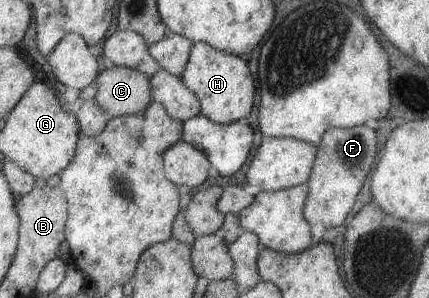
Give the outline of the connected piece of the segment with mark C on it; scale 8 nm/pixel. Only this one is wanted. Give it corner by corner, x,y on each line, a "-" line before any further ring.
113,65
94,78
95,101
109,118
143,115
151,102
148,76
129,67

